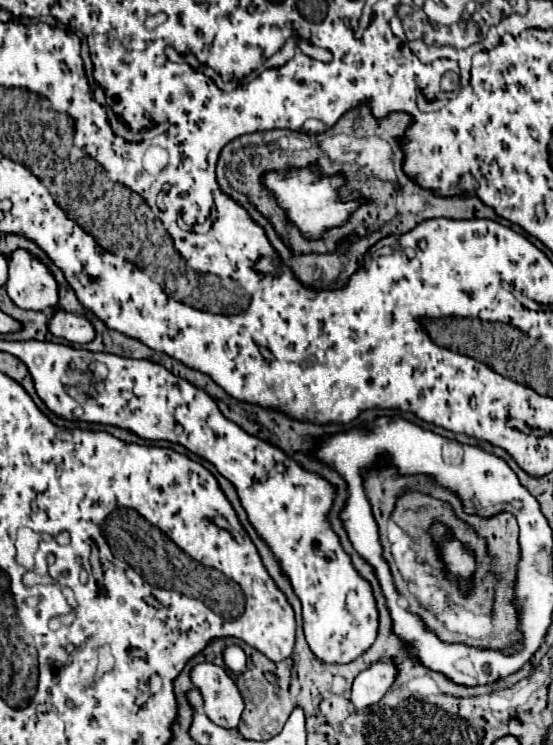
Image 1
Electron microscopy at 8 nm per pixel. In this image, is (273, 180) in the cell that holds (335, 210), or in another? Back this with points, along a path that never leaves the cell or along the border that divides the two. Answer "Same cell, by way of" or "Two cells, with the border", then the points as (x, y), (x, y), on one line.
Same cell, by way of (304, 196)

